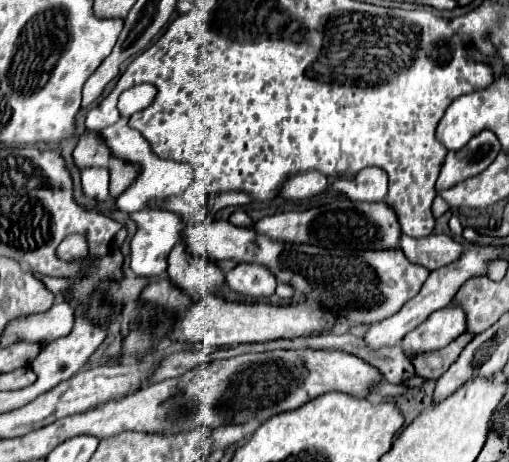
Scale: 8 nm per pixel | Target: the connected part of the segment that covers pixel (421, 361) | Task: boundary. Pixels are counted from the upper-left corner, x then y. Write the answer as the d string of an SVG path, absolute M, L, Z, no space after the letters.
M464 332L462 336L458 336L458 340L452 340L446 348L442 350L432 350L432 352L424 352L424 354L418 354L412 364L416 368L416 374L418 376L424 376L424 378L440 378L448 368L450 364L458 358L458 354L462 352L462 348L474 338L474 334L470 332Z

